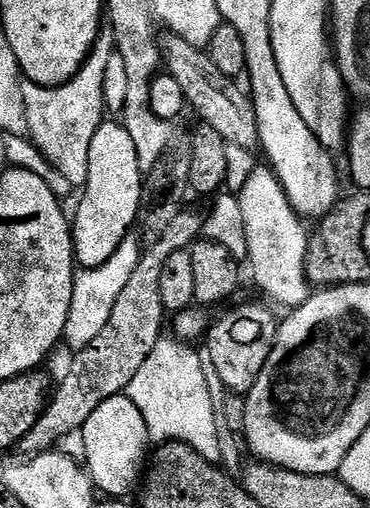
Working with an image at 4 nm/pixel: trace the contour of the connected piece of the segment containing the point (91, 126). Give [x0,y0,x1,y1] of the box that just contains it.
[22,28,115,188]

